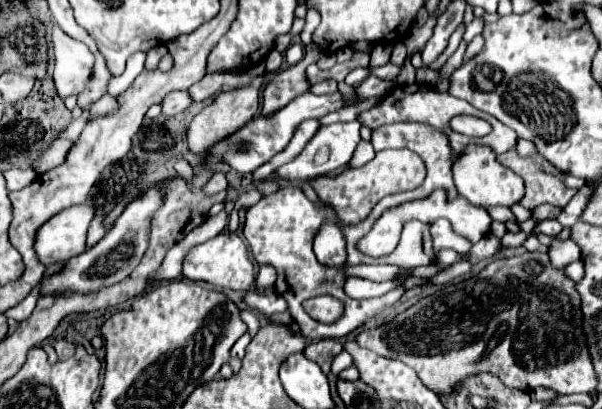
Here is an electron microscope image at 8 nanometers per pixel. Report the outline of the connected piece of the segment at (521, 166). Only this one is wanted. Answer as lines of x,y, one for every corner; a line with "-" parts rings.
515,149
499,155
499,163
513,169
519,177
525,181
525,195
523,201
519,201
525,209
533,209
537,205
549,203
555,207
565,207
571,197
577,193
577,189
565,187
565,183
553,175
543,173
533,161
521,157

